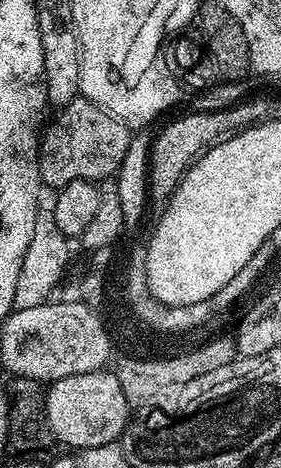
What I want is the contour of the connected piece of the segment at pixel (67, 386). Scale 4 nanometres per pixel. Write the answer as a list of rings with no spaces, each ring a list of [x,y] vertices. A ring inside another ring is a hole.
[[[115,371],[87,372],[51,381],[43,393],[44,419],[48,428],[65,449],[107,448],[124,435],[130,419],[130,407]]]

